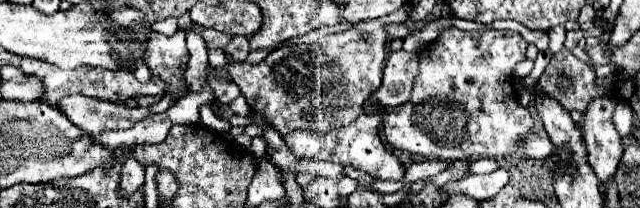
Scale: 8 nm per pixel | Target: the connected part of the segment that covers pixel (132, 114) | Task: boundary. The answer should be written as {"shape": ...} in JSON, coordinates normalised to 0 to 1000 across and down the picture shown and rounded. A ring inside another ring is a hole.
{"shape":[[[106,462],[106,481],[94,500],[94,529],[100,529],[106,577],[131,635],[156,635],[156,615],[197,625],[213,587],[238,558],[234,519],[225,510],[200,519],[159,481],[138,481],[134,462]]]}

